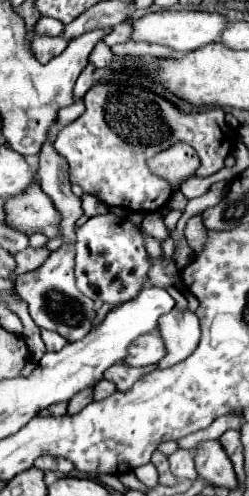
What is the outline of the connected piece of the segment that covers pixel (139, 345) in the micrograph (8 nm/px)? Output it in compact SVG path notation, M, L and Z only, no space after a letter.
M153 331L153 333L147 333L147 335L139 337L137 341L133 341L125 361L129 365L143 367L149 363L159 363L165 357L165 353L167 353L167 349L165 349L161 335L157 331Z

